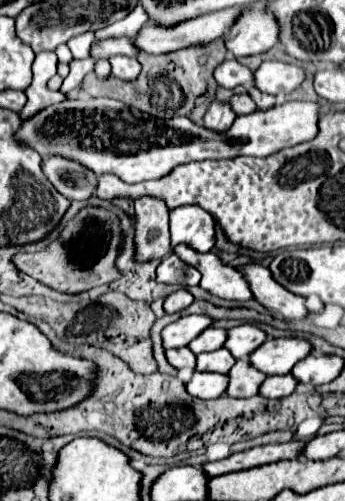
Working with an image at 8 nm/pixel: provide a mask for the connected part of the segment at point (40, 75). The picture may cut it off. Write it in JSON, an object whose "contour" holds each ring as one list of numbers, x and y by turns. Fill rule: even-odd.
{"contour":[[54,52,36,54,32,66,34,80,26,90,28,102,20,110,20,120,26,122,22,122,18,138,32,146,42,158,48,154,60,154,84,164,94,174,110,172,128,184,156,180,160,176,166,176,172,168,194,160,270,156,282,148,308,142,318,134,320,110,316,102,284,102,268,110,254,110,252,114,236,116,234,124,226,132,212,132,184,116,164,120,162,128,160,118,152,118,146,112,140,112,118,100,64,100,62,92,52,92,46,88,46,82,56,74,56,64,58,58]]}

